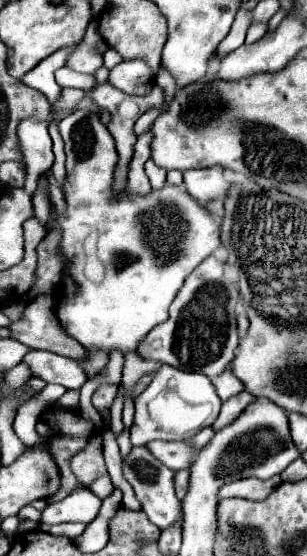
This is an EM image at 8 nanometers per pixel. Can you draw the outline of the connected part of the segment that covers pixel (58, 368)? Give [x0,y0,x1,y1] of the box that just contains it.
[24,350,88,390]

